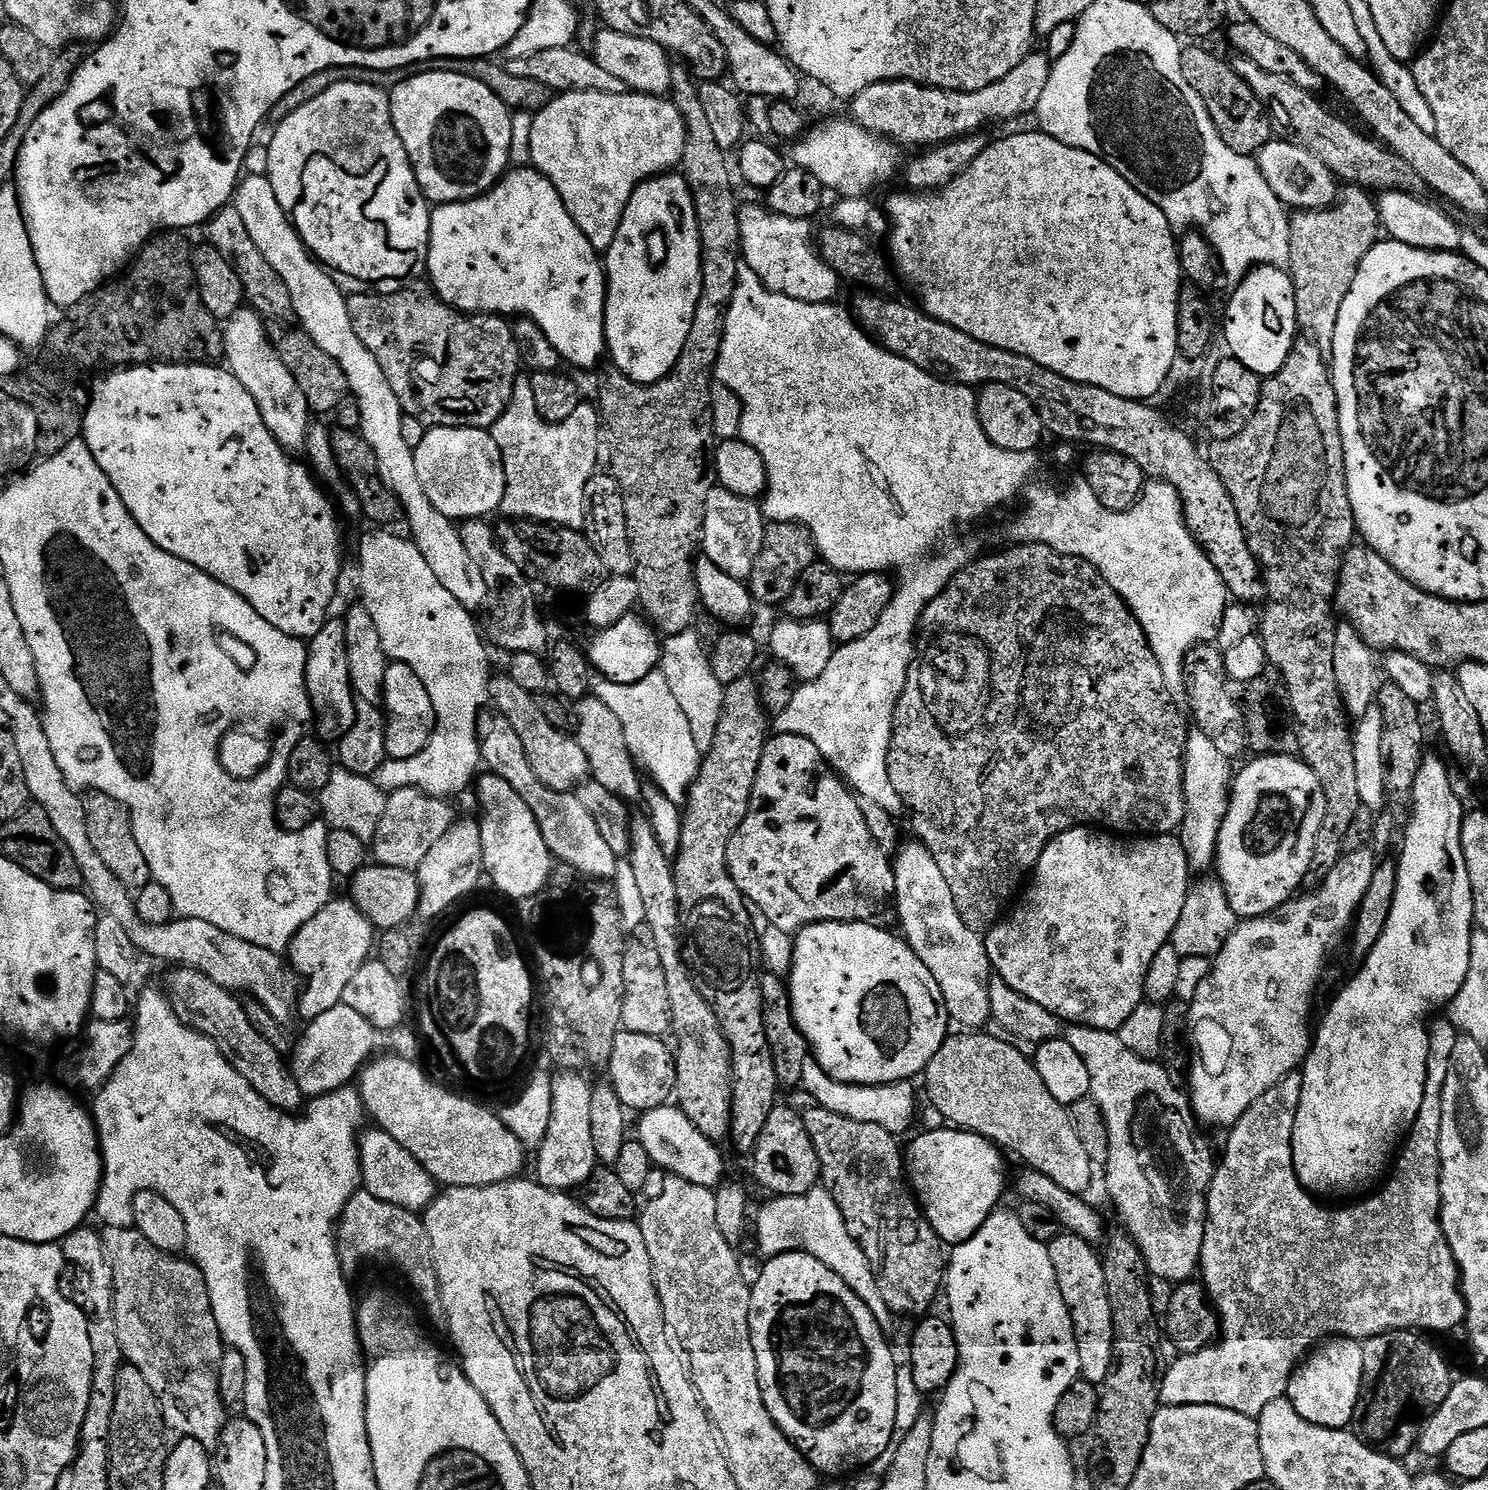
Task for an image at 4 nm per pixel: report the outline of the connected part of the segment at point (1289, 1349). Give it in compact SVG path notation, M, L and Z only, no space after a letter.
M1441 1018L1441 1020L1433 1019L1428 1029L1428 1077L1426 1078L1426 1094L1422 1098L1422 1110L1418 1110L1418 1118L1412 1123L1412 1127L1403 1141L1402 1147L1399 1149L1398 1155L1394 1160L1394 1167L1391 1169L1390 1175L1387 1177L1388 1185L1381 1190L1377 1196L1369 1198L1365 1204L1352 1204L1349 1208L1323 1208L1321 1201L1317 1199L1313 1193L1309 1192L1307 1188L1300 1185L1299 1178L1296 1177L1296 1171L1294 1170L1294 1154L1292 1153L1292 1139L1294 1138L1294 1126L1296 1125L1296 1119L1298 1118L1298 1106L1302 1102L1302 1086L1304 1085L1304 1077L1299 1071L1290 1073L1286 1078L1282 1078L1274 1086L1270 1086L1270 1090L1266 1090L1266 1094L1262 1094L1262 1098L1258 1098L1258 1102L1254 1102L1254 1106L1250 1106L1250 1110L1246 1110L1246 1114L1242 1114L1242 1118L1233 1124L1230 1131L1227 1133L1228 1145L1224 1148L1224 1161L1219 1161L1217 1170L1212 1175L1212 1185L1208 1191L1208 1221L1206 1222L1206 1230L1204 1231L1204 1241L1202 1242L1202 1254L1200 1255L1200 1267L1199 1271L1204 1272L1202 1277L1202 1283L1208 1290L1208 1295L1220 1317L1220 1335L1215 1344L1209 1344L1207 1348L1198 1350L1197 1352L1190 1352L1187 1354L1177 1355L1176 1361L1167 1365L1164 1381L1160 1387L1160 1404L1164 1406L1182 1406L1183 1404L1205 1404L1206 1406L1222 1406L1226 1410L1234 1410L1238 1414L1246 1414L1253 1418L1258 1418L1262 1414L1262 1410L1266 1410L1266 1406L1270 1406L1270 1402L1275 1400L1285 1399L1288 1391L1288 1379L1292 1377L1293 1372L1296 1371L1298 1365L1301 1363L1302 1357L1313 1347L1312 1340L1315 1342L1323 1341L1325 1338L1331 1338L1334 1336L1348 1336L1352 1340L1359 1340L1361 1342L1369 1340L1371 1336L1377 1336L1383 1332L1398 1332L1401 1330L1425 1330L1429 1328L1432 1332L1448 1332L1451 1328L1456 1328L1465 1323L1468 1315L1468 1307L1464 1304L1464 1293L1460 1290L1460 1268L1456 1264L1454 1254L1450 1250L1448 1245L1448 1239L1444 1237L1444 1231L1440 1225L1440 1127L1442 1126L1442 1098L1444 1094L1444 1087L1446 1086L1447 1075L1450 1074L1450 1058L1454 1058L1454 1042L1458 1042L1458 1038L1461 1033L1455 1026L1452 1025L1452 1021L1447 1018Z

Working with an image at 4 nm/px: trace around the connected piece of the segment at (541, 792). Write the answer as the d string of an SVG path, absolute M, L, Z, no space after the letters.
M536 786L532 793L527 793L526 799L538 822L538 830L542 830L542 838L546 846L559 863L569 864L585 878L595 877L607 881L614 877L612 875L616 872L618 858L602 838L594 818L590 818L590 810L586 810L582 802L578 802L575 794L553 792L550 788Z

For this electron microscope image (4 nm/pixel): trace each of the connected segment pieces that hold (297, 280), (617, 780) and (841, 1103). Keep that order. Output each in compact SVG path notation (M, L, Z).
M245 175L236 189L234 205L262 257L270 262L278 277L285 282L293 302L295 319L300 319L301 326L305 328L301 329L313 344L317 344L344 371L351 395L357 396L356 404L360 407L361 424L358 432L375 456L383 487L400 500L403 519L408 519L408 528L412 531L412 543L422 558L426 558L426 566L434 570L434 578L438 578L438 582L442 582L442 586L446 586L446 590L458 598L462 607L479 609L485 603L483 600L489 599L488 584L470 558L466 546L462 546L459 527L441 512L434 510L430 498L426 498L426 490L422 490L422 482L418 482L416 453L413 445L408 445L404 437L406 417L400 407L400 399L394 394L378 358L374 358L374 354L370 354L370 350L366 350L358 338L350 322L345 293L340 293L339 286L331 280L333 277L304 245L304 239L297 234L285 205L278 202L274 186L268 181L267 175Z
M589 694L583 700L575 701L574 735L582 746L582 754L588 759L588 771L591 779L597 780L610 794L620 797L625 802L639 801L642 796L641 769L632 758L630 746L626 746L626 734L622 730L622 722L614 715L614 710L606 706L606 702L597 700L595 695Z
M814 1058L808 1059L802 1066L802 1088L813 1096L815 1103L834 1114L842 1114L846 1118L854 1118L854 1122L874 1122L874 1126L882 1126L887 1132L901 1134L918 1116L916 1092L908 1082L898 1084L843 1084L826 1074L822 1066Z

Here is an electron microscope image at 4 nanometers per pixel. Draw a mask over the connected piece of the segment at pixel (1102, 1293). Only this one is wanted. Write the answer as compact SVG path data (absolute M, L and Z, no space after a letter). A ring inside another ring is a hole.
M1071 1234L1055 1236L1048 1243L1050 1262L1054 1262L1054 1274L1058 1274L1058 1286L1062 1290L1062 1298L1070 1310L1070 1318L1074 1326L1074 1334L1078 1342L1078 1362L1080 1363L1080 1374L1083 1379L1091 1384L1103 1385L1106 1374L1110 1370L1112 1361L1116 1355L1114 1350L1114 1330L1112 1329L1112 1311L1110 1310L1110 1298L1106 1290L1106 1274L1104 1273L1104 1262L1101 1253L1087 1244L1082 1238Z

